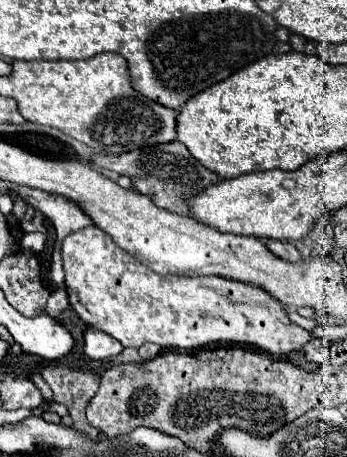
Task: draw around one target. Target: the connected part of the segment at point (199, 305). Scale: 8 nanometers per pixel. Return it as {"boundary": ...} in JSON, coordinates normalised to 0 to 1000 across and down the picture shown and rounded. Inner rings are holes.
{"boundary":[[[245,497],[193,514],[176,558],[205,672],[251,711],[331,737],[354,759],[406,759],[424,746],[499,764],[568,764],[597,751],[700,751],[735,755],[787,781],[821,781],[890,746],[890,724],[844,711],[816,667],[781,654],[758,632],[637,606],[533,611],[510,602],[458,602],[331,536],[326,523],[280,497]]]}

